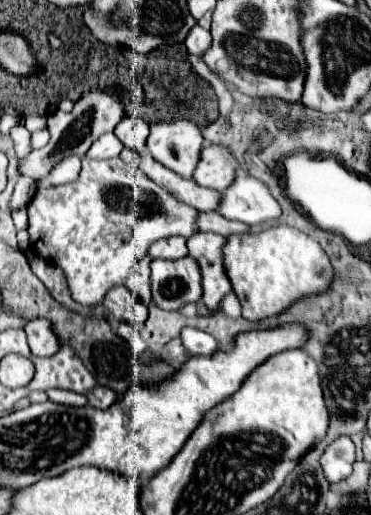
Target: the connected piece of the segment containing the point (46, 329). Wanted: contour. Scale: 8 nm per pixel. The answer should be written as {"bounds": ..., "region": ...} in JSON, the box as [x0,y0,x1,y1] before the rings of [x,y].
{"bounds":[25,319,59,357],"region":[[[33,319],[25,325],[27,331],[27,339],[29,339],[29,347],[31,347],[31,355],[35,357],[47,357],[57,353],[59,345],[59,337],[53,331],[53,323],[47,323],[47,319]]]}

